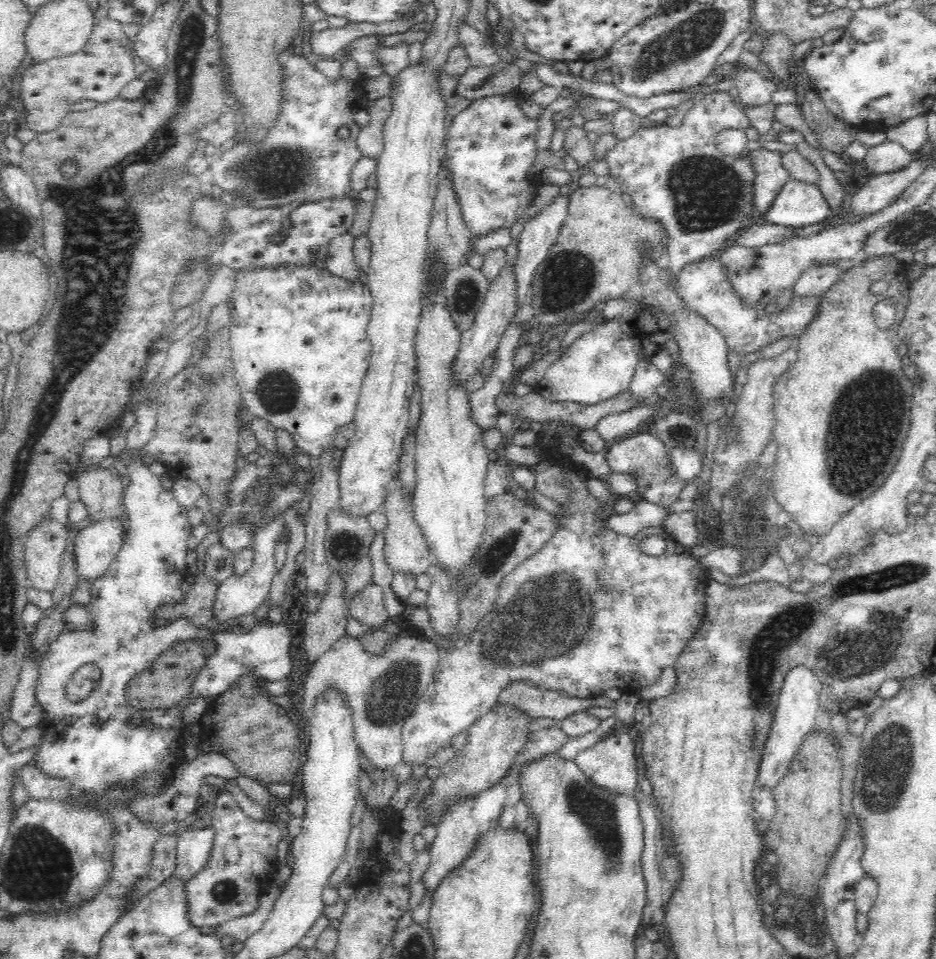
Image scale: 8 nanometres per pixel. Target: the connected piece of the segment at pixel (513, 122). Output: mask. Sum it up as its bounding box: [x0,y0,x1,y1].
[444,96,537,237]

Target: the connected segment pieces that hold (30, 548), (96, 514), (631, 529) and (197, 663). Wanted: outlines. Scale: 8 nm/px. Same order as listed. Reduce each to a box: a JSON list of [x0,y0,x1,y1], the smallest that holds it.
[[26,520,69,592],[77,468,126,522],[609,497,674,537],[125,636,216,709]]

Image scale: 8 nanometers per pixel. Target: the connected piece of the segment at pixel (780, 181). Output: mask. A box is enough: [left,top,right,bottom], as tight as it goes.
[752,147,790,219]

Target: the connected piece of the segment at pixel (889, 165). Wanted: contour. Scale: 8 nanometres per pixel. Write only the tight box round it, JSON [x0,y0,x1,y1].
[863,140,914,174]

